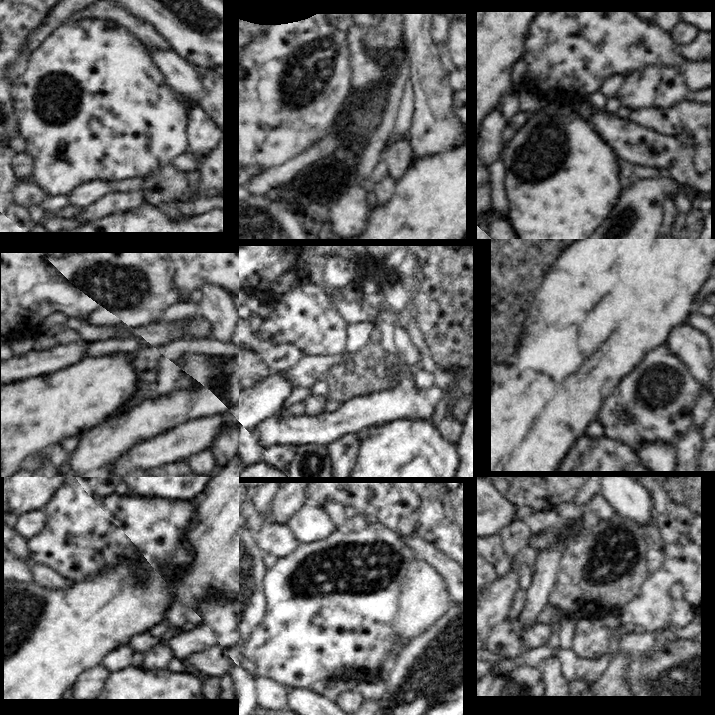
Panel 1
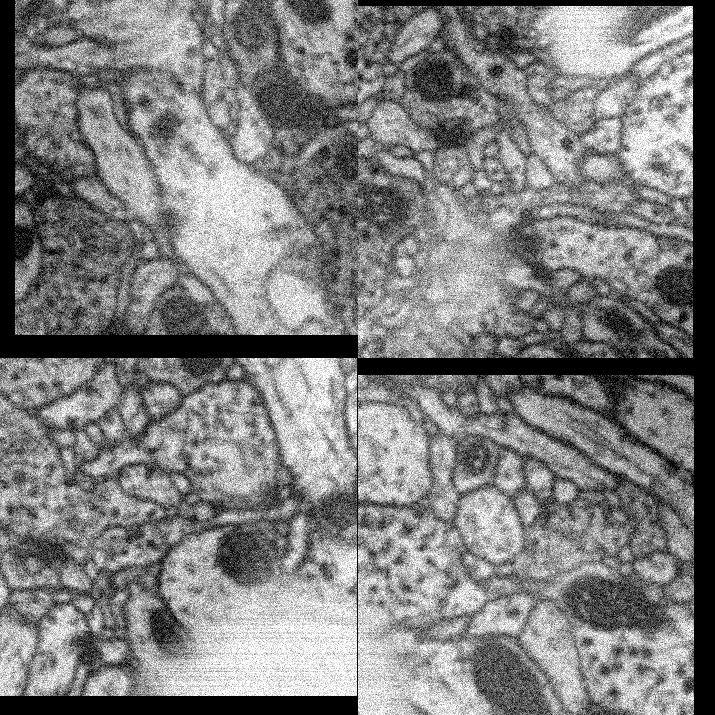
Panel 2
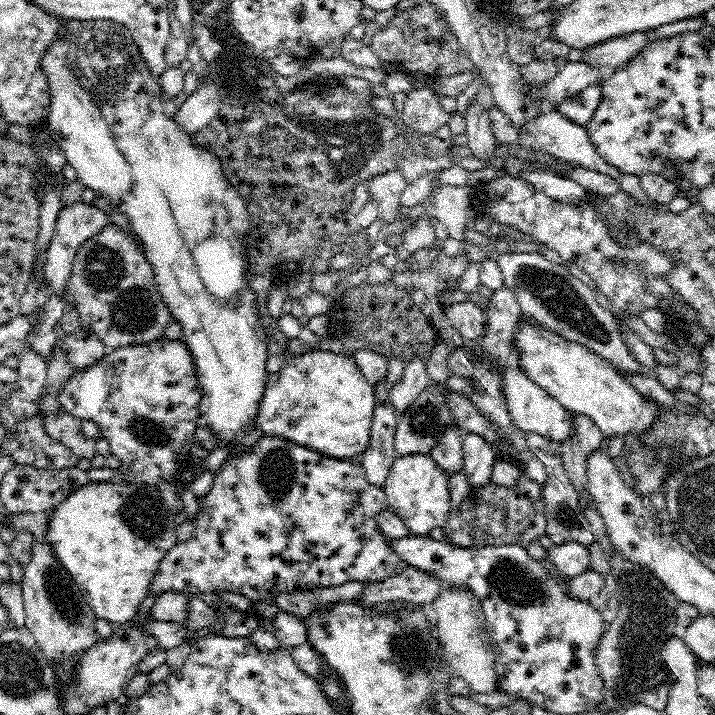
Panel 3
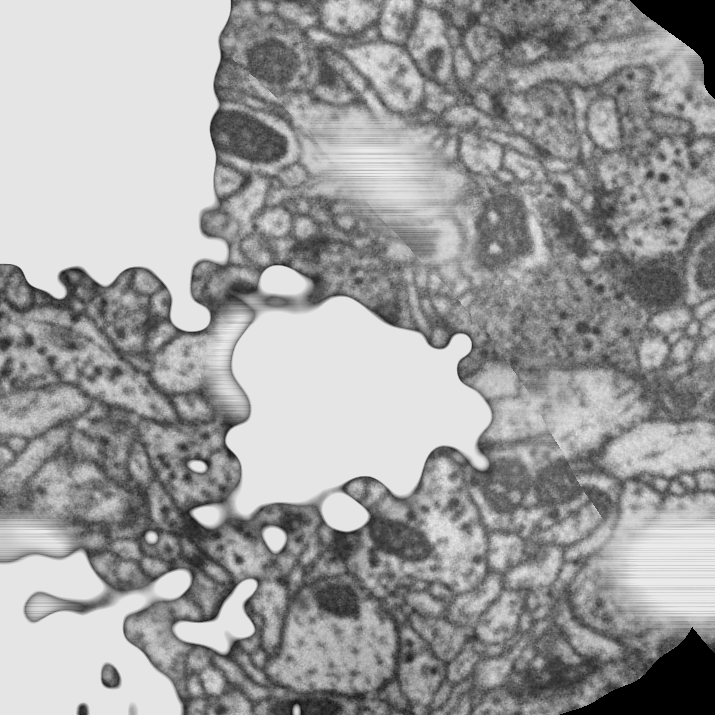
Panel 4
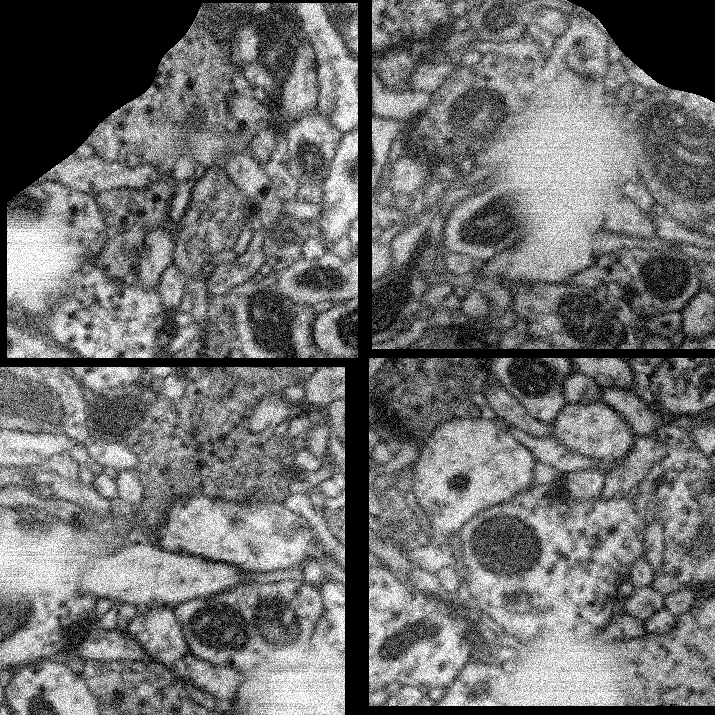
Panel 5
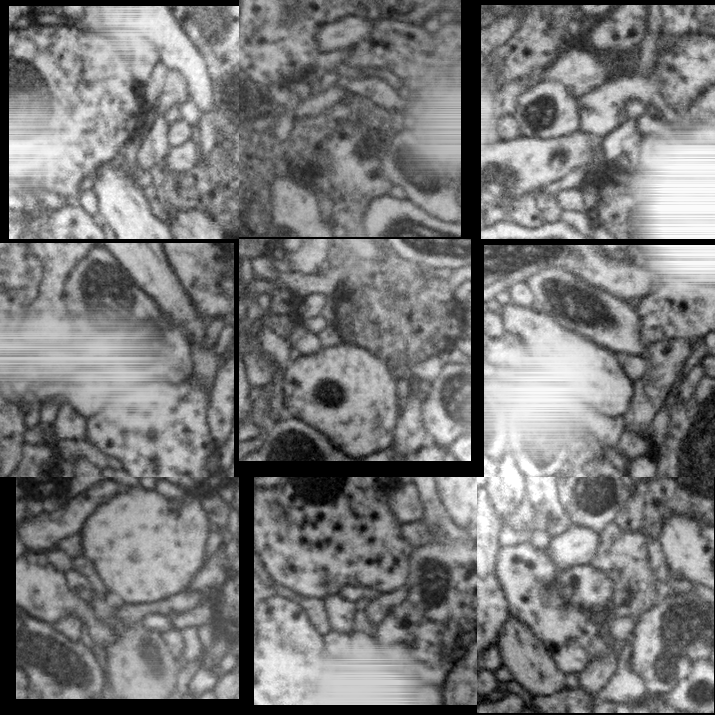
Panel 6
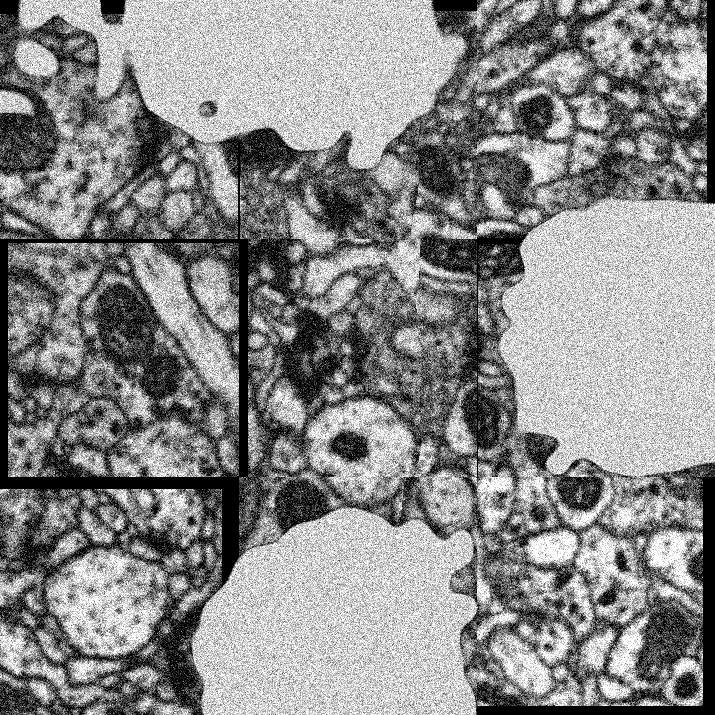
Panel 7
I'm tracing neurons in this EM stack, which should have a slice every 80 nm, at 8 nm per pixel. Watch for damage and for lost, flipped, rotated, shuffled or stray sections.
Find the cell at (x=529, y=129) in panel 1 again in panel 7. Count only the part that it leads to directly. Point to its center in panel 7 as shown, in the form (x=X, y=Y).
(x=110, y=604)

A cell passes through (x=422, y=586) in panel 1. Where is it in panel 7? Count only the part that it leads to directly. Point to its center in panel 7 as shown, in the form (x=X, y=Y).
(x=520, y=663)

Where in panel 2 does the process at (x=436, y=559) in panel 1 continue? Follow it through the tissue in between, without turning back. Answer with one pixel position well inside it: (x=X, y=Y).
(x=507, y=616)

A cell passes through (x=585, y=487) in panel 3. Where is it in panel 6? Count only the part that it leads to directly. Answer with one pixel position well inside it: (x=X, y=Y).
(x=666, y=360)

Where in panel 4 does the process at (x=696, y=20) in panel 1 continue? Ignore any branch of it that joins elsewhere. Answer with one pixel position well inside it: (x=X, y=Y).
(x=591, y=645)

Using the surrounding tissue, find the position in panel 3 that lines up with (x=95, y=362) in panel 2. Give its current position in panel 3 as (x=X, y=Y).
(x=28, y=297)

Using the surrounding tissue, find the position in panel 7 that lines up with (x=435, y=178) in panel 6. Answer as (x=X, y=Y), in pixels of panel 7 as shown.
(x=462, y=188)

